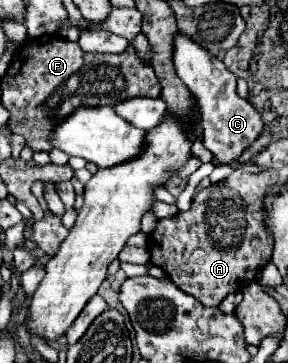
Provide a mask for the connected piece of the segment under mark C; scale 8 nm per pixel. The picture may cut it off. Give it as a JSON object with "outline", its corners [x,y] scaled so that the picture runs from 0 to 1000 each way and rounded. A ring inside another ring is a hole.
{"outline":[[[622,88],[601,105],[601,176],[615,209],[649,231],[670,270],[691,281],[712,408],[726,408],[760,446],[823,441],[837,419],[906,369],[913,353],[906,314],[823,259],[823,209],[802,204],[781,176],[726,138],[670,116],[670,105],[649,94]]]}

